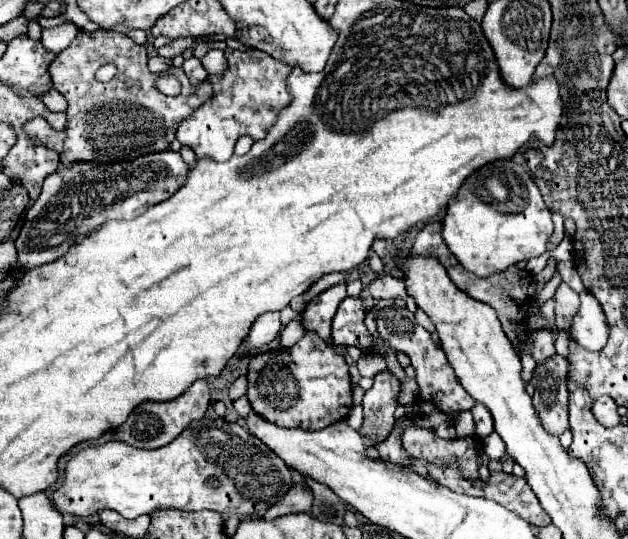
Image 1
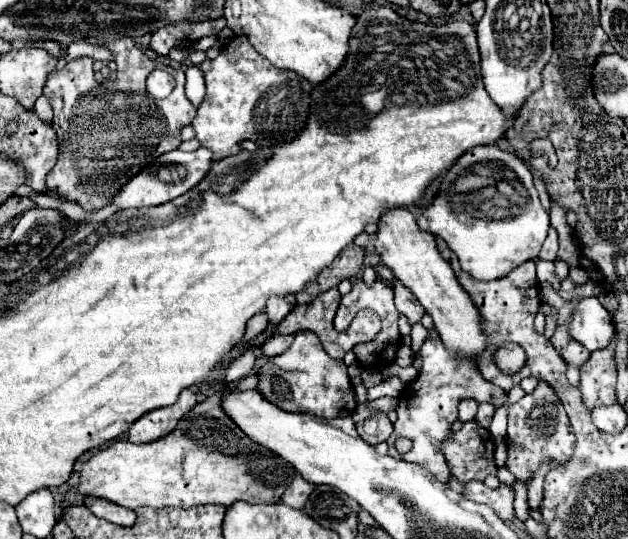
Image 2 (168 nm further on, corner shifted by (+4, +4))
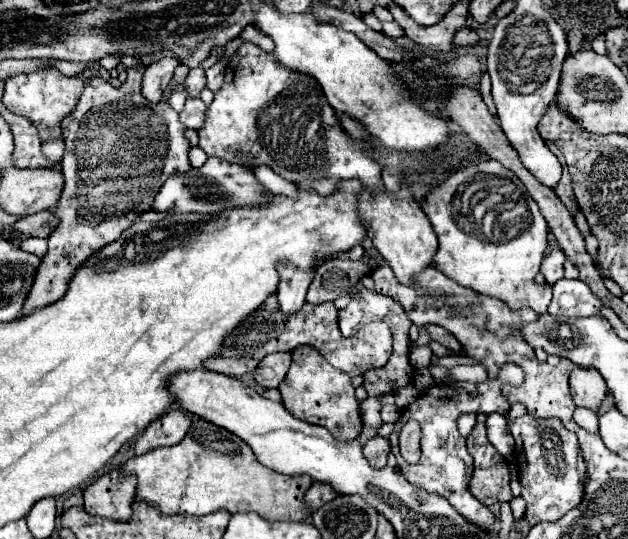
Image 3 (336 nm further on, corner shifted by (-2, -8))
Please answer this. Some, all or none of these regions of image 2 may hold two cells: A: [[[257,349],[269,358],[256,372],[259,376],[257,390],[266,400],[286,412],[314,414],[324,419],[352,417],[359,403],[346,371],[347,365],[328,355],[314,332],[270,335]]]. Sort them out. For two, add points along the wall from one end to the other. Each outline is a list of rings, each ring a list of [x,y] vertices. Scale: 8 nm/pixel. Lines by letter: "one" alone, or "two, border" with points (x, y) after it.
A: two, border (294, 335), (291, 344), (286, 349), (269, 359)

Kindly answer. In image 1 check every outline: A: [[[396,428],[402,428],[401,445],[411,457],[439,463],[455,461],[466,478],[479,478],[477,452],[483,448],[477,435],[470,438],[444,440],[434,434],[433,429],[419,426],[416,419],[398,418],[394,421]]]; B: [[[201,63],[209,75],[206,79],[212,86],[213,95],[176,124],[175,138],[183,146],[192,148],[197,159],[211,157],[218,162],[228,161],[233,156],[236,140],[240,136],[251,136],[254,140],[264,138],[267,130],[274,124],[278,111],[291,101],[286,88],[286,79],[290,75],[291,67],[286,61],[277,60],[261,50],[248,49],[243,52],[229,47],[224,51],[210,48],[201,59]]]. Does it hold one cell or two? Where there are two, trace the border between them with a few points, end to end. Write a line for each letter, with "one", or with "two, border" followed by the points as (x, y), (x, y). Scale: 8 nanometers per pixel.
A: one
B: two, border (223, 51), (227, 62), (226, 69), (220, 75), (216, 73), (208, 74)

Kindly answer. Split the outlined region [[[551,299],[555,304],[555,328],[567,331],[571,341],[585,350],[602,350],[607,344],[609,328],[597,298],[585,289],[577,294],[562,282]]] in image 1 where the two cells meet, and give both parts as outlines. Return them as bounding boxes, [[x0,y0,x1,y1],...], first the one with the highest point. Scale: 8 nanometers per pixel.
[[551,282,579,332],[568,290,609,351]]

